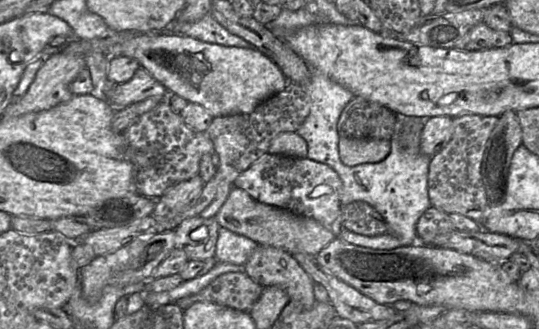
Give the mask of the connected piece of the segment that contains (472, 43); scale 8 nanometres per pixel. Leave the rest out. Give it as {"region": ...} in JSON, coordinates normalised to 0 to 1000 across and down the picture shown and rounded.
{"region":[[[896,67],[879,79],[852,119],[842,146],[863,155],[889,155],[933,146],[950,131],[946,97],[915,91]]]}

